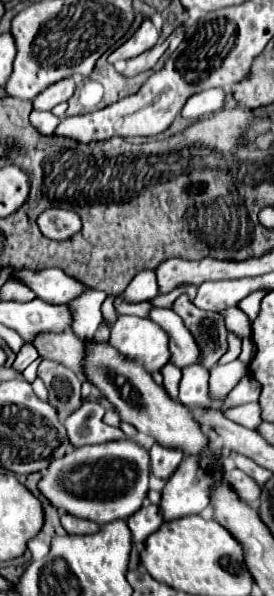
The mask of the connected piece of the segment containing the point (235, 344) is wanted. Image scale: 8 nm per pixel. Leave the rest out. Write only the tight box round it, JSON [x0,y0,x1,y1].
[219,334,241,364]

